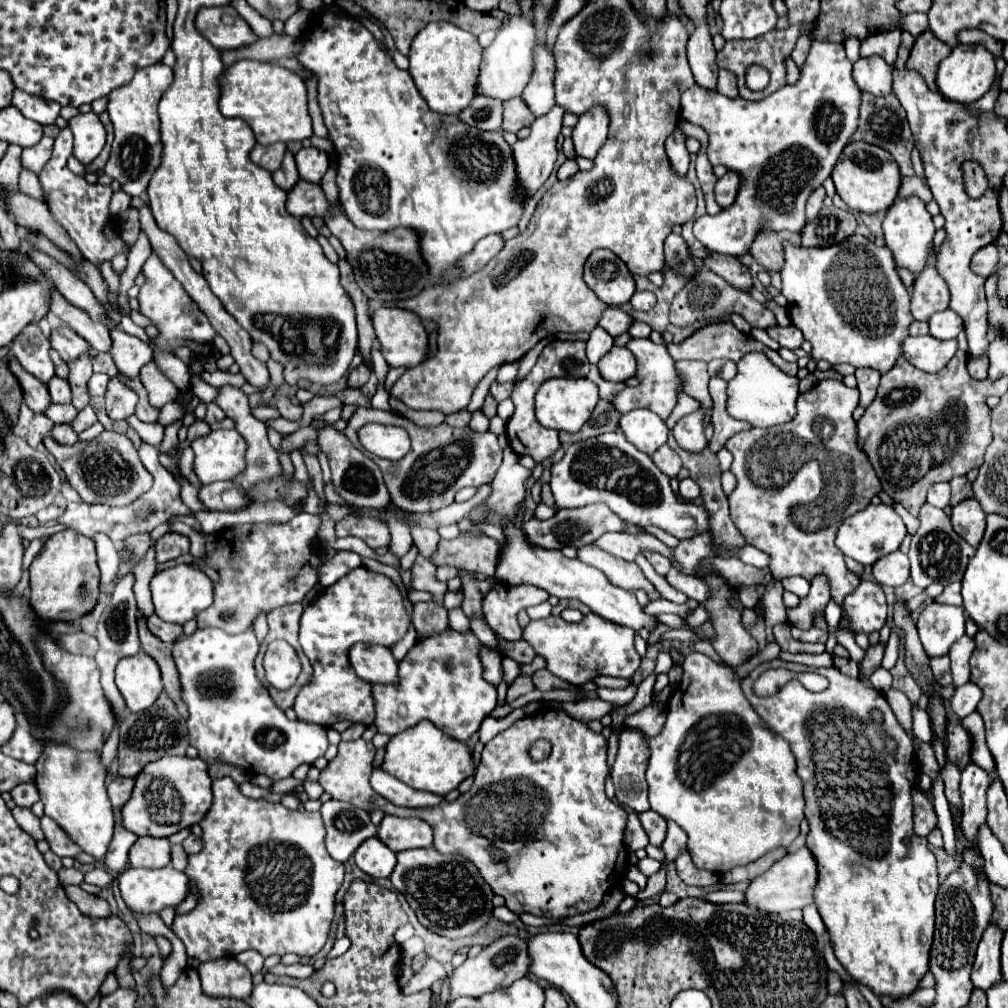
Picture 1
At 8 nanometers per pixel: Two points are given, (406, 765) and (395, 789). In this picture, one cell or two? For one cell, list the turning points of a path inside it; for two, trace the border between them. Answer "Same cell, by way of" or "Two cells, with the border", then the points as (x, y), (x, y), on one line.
Two cells, with the border (382, 766), (389, 774), (398, 778), (407, 786), (415, 790), (422, 790), (444, 797)

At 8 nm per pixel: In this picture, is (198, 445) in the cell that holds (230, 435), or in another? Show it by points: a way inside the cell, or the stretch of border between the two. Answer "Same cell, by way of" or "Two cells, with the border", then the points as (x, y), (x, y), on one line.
Same cell, by way of (207, 455)

